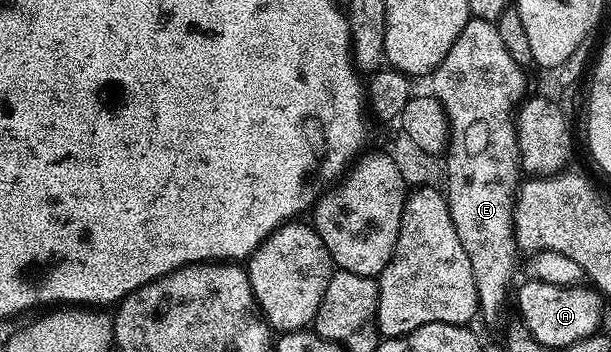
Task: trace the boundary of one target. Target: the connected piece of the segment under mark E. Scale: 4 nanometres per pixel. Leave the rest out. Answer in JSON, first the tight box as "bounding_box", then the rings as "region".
{"bounding_box":[430,18,526,328],"region":[[[470,18],[462,34],[458,34],[454,46],[450,46],[450,54],[442,58],[430,77],[431,95],[445,108],[451,132],[446,151],[448,219],[454,230],[458,230],[458,242],[462,242],[462,250],[466,250],[470,258],[470,270],[474,270],[474,282],[478,290],[478,316],[481,321],[484,319],[488,328],[500,328],[504,323],[509,323],[508,304],[510,308],[510,293],[514,288],[512,275],[516,272],[518,249],[516,233],[512,231],[512,209],[518,181],[522,176],[514,111],[526,96],[524,72],[521,64],[510,58],[510,50],[506,50],[506,45],[502,43],[495,23]]]}

